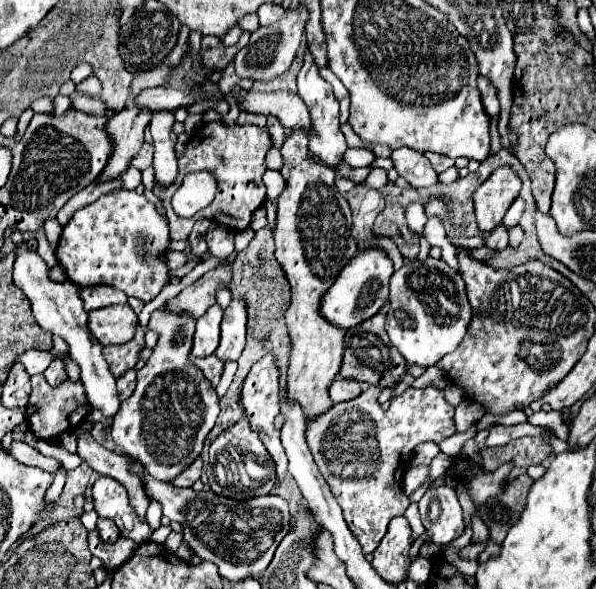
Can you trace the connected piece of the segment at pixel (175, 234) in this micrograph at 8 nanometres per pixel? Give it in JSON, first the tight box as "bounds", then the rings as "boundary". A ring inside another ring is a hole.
{"bounds":[153,120,271,241],"boundary":[[[213,120],[205,122],[189,140],[187,148],[183,154],[177,156],[178,174],[175,182],[168,188],[160,190],[157,182],[153,186],[153,194],[161,200],[169,226],[171,226],[171,238],[176,241],[187,240],[193,224],[199,218],[209,218],[217,224],[229,226],[237,232],[249,228],[253,212],[265,202],[265,184],[263,184],[263,174],[267,170],[265,156],[271,148],[271,138],[267,128],[259,128],[255,124],[245,124],[245,126],[227,126],[227,130],[221,132],[221,126],[227,126],[223,120]],[[195,170],[209,170],[211,174],[219,176],[219,190],[215,200],[203,210],[197,212],[193,218],[179,218],[171,206],[171,194],[177,191],[177,188],[183,181],[183,176]]]}

